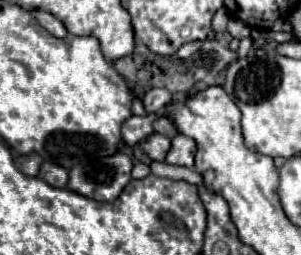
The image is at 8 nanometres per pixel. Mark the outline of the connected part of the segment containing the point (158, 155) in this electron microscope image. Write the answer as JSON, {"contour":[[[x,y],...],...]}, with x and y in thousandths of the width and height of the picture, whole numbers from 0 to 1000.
{"contour":[[[505,525],[498,541],[485,541],[478,557],[472,557],[472,580],[478,580],[478,596],[505,620],[505,627],[518,627],[518,635],[545,635],[551,627],[551,604],[565,596],[565,541],[551,541],[551,533],[538,533],[538,525]]]}

